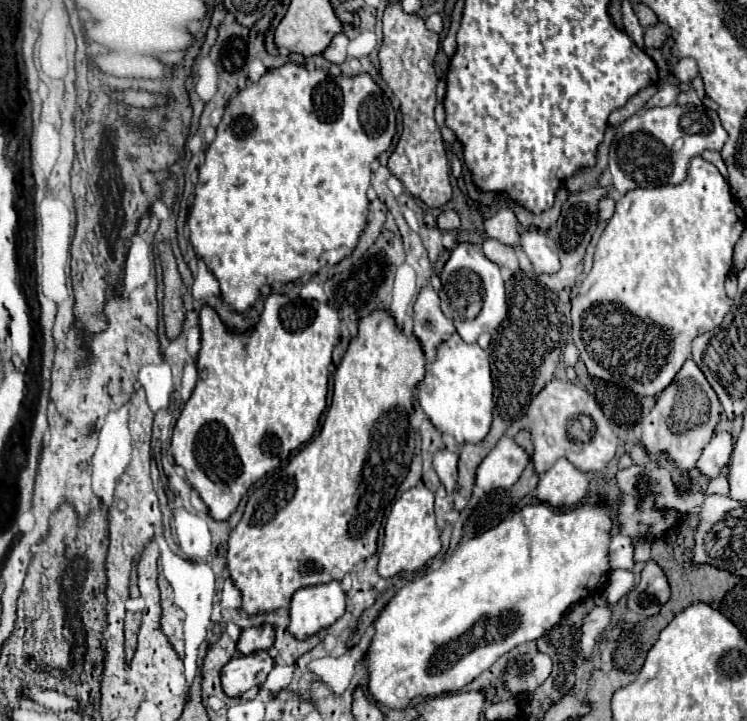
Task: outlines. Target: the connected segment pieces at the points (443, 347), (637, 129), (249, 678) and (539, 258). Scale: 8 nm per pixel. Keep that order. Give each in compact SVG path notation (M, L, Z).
M457 333L437 347L433 363L425 365L425 377L417 385L417 401L429 421L441 431L444 448L461 443L479 443L491 427L493 383L489 355L477 343L465 343Z
M669 105L641 109L617 127L609 153L609 173L615 189L625 195L635 187L679 185L687 177L689 161L705 149L721 151L727 141L717 111L703 105Z
M267 651L233 657L221 669L221 687L229 697L239 697L253 687L261 687L273 669L273 659Z
M527 229L519 235L519 249L529 257L535 273L557 273L559 271L559 251L543 231Z

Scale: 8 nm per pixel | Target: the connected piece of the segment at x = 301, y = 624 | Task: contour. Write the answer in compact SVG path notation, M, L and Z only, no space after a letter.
M339 581L303 587L291 599L289 631L295 639L307 639L331 627L345 613L345 593Z

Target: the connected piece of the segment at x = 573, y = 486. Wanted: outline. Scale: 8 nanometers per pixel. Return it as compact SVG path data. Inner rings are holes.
M559 459L547 473L539 477L537 499L551 509L571 509L579 505L589 487L587 475L573 467L567 459Z

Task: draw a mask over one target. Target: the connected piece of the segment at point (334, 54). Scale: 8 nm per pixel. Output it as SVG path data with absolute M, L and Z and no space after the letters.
M339 33L339 35L335 35L335 37L331 39L329 47L323 51L323 57L325 57L327 61L335 63L335 65L341 65L341 63L345 61L345 57L347 57L347 55L345 55L347 45L349 45L349 39L347 39L343 33Z

